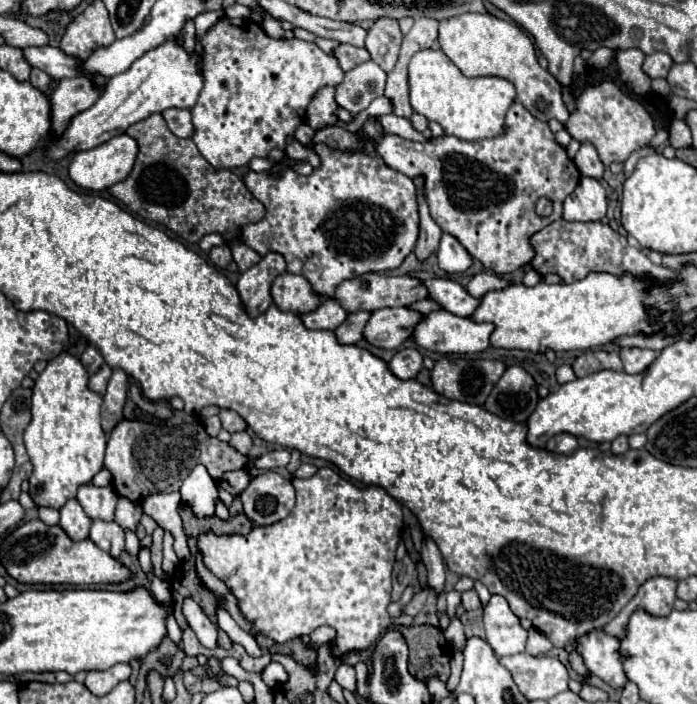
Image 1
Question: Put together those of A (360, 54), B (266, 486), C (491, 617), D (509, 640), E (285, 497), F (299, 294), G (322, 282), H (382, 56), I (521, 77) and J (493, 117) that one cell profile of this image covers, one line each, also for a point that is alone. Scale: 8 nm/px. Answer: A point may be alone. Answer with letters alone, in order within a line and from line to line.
A
B E
C D
F
G
H
I
J

